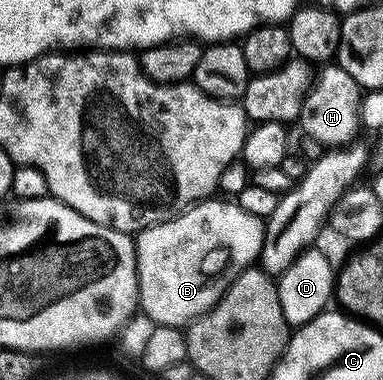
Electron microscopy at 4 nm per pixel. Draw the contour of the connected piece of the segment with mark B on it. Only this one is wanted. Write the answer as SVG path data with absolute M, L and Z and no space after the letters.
M204 200L187 207L182 214L168 222L146 226L138 231L135 243L135 271L139 277L139 305L157 326L186 327L212 310L233 281L233 275L254 267L262 252L264 219L253 216L239 207L238 201L215 202Z

